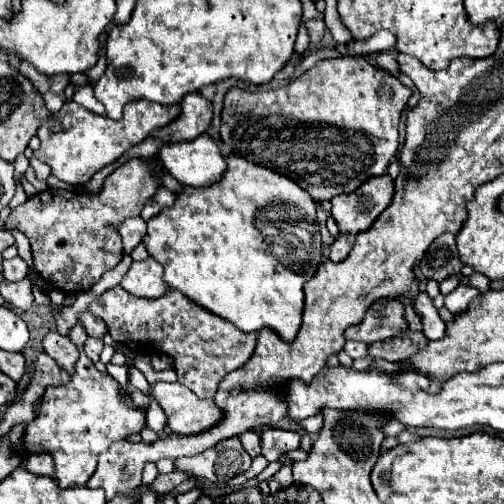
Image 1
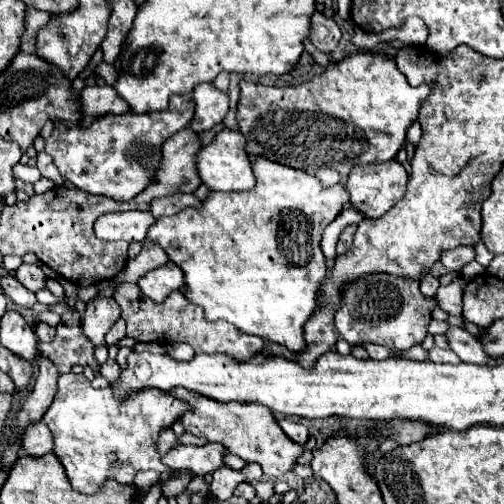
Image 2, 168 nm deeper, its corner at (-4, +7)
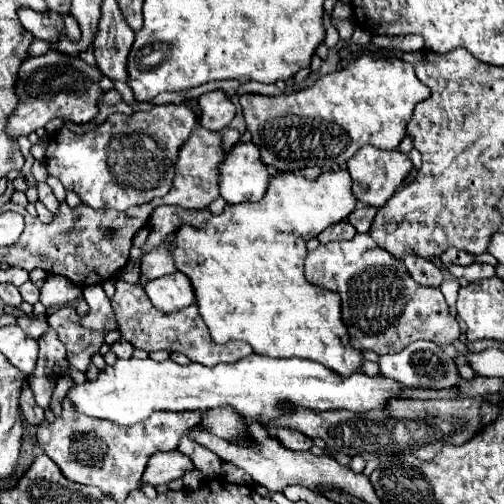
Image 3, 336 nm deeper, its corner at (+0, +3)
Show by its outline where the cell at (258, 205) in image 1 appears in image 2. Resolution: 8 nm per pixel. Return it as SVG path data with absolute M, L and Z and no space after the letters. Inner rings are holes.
M266 158L252 160L252 172L254 172L256 184L248 192L210 192L202 200L202 206L200 208L186 208L186 210L182 210L182 212L178 212L174 216L160 216L156 220L156 224L150 226L146 238L152 240L152 242L156 242L156 244L160 244L162 250L168 254L168 258L184 272L184 296L186 296L186 300L202 306L204 308L204 314L206 314L206 318L210 322L214 322L214 320L226 320L226 322L234 324L236 328L240 328L246 334L256 334L262 340L272 340L272 342L278 342L278 344L286 346L290 352L300 352L306 346L304 336L302 336L302 328L304 328L306 320L312 316L312 312L314 312L314 308L318 304L316 302L318 284L328 274L326 258L324 258L322 248L320 248L322 232L338 216L338 212L342 210L342 206L348 202L348 192L346 192L346 188L342 184L334 184L330 188L322 188L320 182L312 174L304 174L300 170L282 166L278 162L270 162Z

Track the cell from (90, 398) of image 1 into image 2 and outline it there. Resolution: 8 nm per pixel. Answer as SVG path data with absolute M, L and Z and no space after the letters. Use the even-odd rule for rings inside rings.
M70 372L58 378L56 398L42 420L54 436L56 456L62 462L72 488L84 494L94 494L104 480L112 478L110 464L114 460L130 462L126 466L126 482L132 482L140 470L171 473L156 452L158 432L172 426L186 408L190 406L158 388L148 388L138 394L134 392L134 396L126 396L126 400L120 402L114 400L114 390L110 386L96 390L84 374Z

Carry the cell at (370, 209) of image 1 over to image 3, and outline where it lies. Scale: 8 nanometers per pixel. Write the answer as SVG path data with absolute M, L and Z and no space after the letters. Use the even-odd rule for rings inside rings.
M364 146L348 160L348 172L350 172L352 182L354 182L354 186L352 186L354 196L362 204L376 206L376 208L386 204L386 200L390 200L390 196L400 188L400 184L404 182L404 178L408 176L410 170L412 170L412 162L400 150L386 152L386 150L374 148L374 146Z

